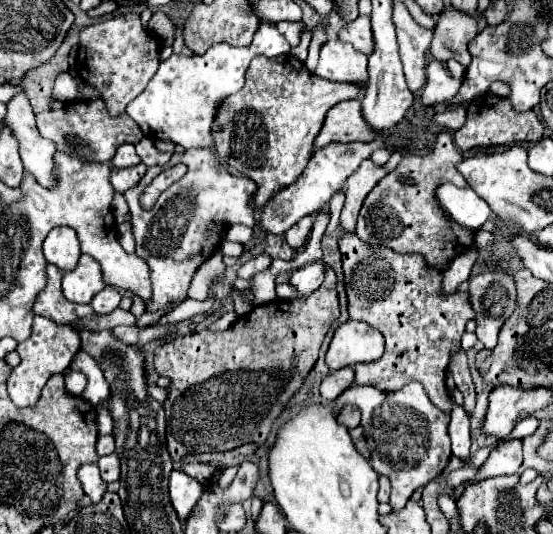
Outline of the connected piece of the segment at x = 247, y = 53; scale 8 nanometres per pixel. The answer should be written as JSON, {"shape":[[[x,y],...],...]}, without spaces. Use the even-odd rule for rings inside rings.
{"shape":[[[261,23],[251,47],[233,47],[227,43],[213,45],[205,55],[171,55],[161,61],[159,71],[149,81],[143,93],[139,93],[129,105],[127,115],[141,127],[143,135],[153,141],[173,141],[185,149],[213,147],[211,125],[217,115],[217,107],[225,95],[237,93],[245,85],[245,69],[255,55],[277,57],[289,53],[289,43],[277,31],[277,27]]]}

